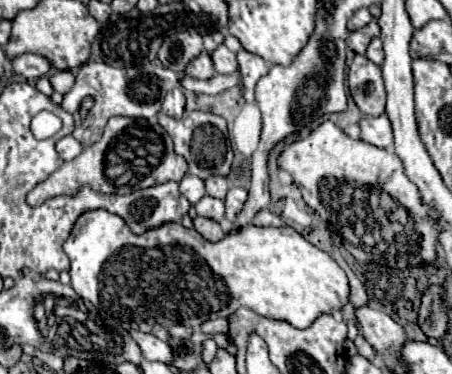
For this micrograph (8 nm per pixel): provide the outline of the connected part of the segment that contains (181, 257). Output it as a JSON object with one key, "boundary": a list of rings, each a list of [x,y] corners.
{"boundary":[[[92,209],[76,219],[64,241],[64,253],[72,263],[72,289],[82,299],[92,301],[96,309],[104,309],[108,315],[122,321],[160,323],[164,327],[180,323],[198,329],[206,319],[230,317],[240,307],[248,307],[266,319],[286,321],[296,329],[306,329],[318,315],[340,309],[348,301],[350,291],[346,273],[336,261],[308,243],[292,227],[244,225],[212,243],[196,229],[188,229],[182,223],[162,223],[160,227],[136,235],[120,215],[106,209]]]}

